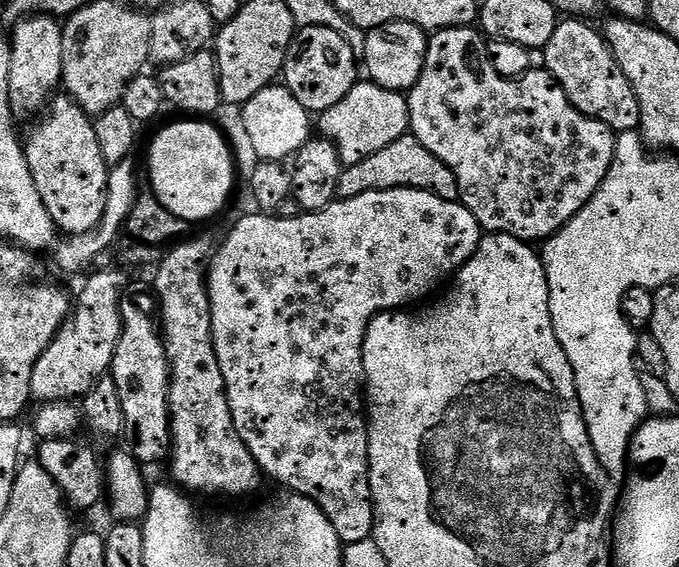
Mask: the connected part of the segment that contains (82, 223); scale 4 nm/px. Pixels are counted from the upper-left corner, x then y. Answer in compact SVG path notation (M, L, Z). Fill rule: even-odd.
M57 95L47 105L47 112L48 117L29 134L28 140L26 136L26 162L53 224L68 236L85 236L104 220L110 195L110 166L102 158L93 117L87 116L71 96Z

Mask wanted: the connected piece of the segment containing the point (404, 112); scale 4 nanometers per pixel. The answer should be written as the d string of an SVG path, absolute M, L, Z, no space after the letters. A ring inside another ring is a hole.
M371 82L356 83L338 106L330 106L330 110L318 116L319 135L336 147L344 166L362 162L362 158L370 158L378 150L386 150L390 142L405 136L409 128L407 95Z

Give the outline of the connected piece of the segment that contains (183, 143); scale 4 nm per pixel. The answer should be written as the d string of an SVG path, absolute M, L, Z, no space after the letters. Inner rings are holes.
M180 118L177 124L168 124L156 137L152 140L152 145L148 148L148 176L152 179L150 184L151 192L162 202L162 206L166 206L166 210L170 210L170 214L174 214L178 218L189 222L195 222L195 220L208 220L211 216L216 216L224 207L228 204L228 199L232 196L232 183L236 180L236 168L232 165L232 152L228 149L228 144L224 141L224 136L215 128L214 125L208 124L212 122L205 122L200 118Z

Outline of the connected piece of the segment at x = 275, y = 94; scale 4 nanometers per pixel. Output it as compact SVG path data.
M283 86L264 88L250 102L242 106L244 112L244 132L248 135L248 144L252 152L261 161L287 161L295 157L302 145L313 135L314 120L308 111Z

